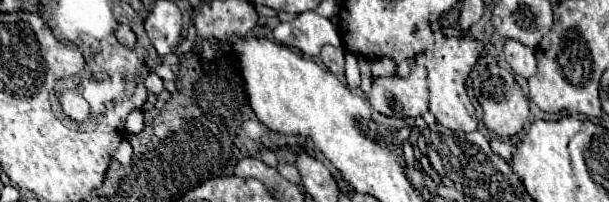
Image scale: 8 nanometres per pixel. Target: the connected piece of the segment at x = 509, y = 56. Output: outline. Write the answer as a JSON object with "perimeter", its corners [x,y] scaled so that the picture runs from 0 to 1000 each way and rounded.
{"perimeter":[[[831,198],[828,287],[847,366],[854,366],[860,386],[874,386],[880,366],[880,287],[877,287],[874,238],[867,238],[847,198]]]}

